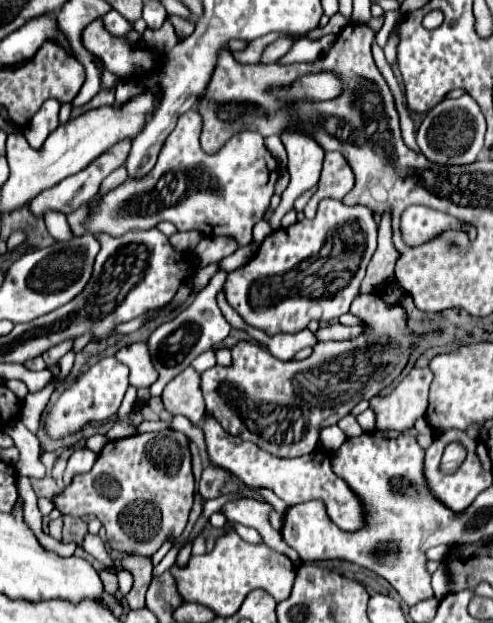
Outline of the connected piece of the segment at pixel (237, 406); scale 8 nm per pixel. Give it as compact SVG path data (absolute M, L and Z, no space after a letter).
M367 294L367 296L357 296L349 312L361 320L361 326L365 328L363 334L345 342L317 344L313 348L313 354L301 362L297 360L283 362L271 356L265 348L261 348L255 342L235 344L231 348L233 364L229 368L213 366L211 370L201 374L201 390L203 390L207 412L213 414L229 434L249 440L269 454L281 458L295 458L313 452L319 442L319 432L325 426L337 424L361 400L371 400L385 386L389 386L407 366L409 354L413 352L415 346L417 336L409 332L405 308L401 304L389 308L385 302L381 302L377 294Z

